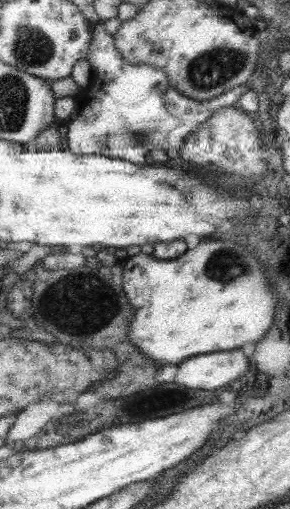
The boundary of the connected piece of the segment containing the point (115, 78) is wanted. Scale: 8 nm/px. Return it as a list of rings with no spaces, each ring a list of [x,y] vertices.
[[[104,23],[92,25],[94,41],[87,57],[92,75],[89,85],[81,91],[73,117],[66,120],[67,151],[82,155],[104,155],[146,165],[146,155],[152,149],[178,149],[187,135],[199,129],[216,110],[232,108],[238,95],[252,86],[234,87],[208,100],[196,100],[176,91],[167,74],[148,64],[128,64],[116,51],[114,36],[104,31]]]

